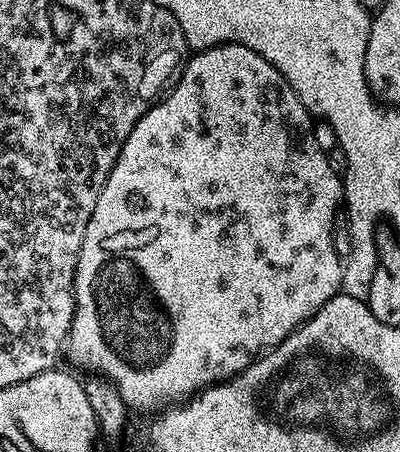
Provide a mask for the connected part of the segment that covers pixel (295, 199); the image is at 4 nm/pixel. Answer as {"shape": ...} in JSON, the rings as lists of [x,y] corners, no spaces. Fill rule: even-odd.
{"shape":[[[220,43],[217,47],[208,47],[204,51],[195,52],[183,64],[175,83],[163,98],[149,107],[148,112],[136,122],[134,129],[130,129],[130,137],[126,137],[126,141],[122,145],[114,169],[98,197],[98,205],[94,205],[94,213],[86,225],[86,237],[82,237],[82,249],[76,266],[76,308],[74,309],[72,328],[68,334],[66,344],[66,359],[73,363],[71,366],[73,368],[81,367],[84,373],[91,373],[93,376],[104,376],[110,382],[115,383],[118,393],[121,394],[122,401],[133,412],[135,410],[153,410],[152,412],[155,412],[157,409],[179,404],[181,401],[191,399],[193,395],[203,391],[204,388],[211,387],[213,383],[223,383],[225,379],[232,379],[238,373],[242,373],[255,359],[260,358],[265,351],[276,347],[290,332],[297,331],[311,315],[318,313],[318,309],[322,309],[322,305],[326,305],[326,301],[330,301],[334,296],[341,294],[341,283],[343,281],[344,265],[342,255],[336,252],[336,243],[332,240],[332,226],[336,223],[336,210],[339,207],[341,210],[342,207],[342,175],[337,168],[336,171],[332,168],[332,163],[328,160],[331,159],[329,152],[324,151],[318,145],[313,116],[308,114],[307,109],[302,105],[302,101],[294,93],[292,86],[286,81],[286,77],[282,77],[282,73],[278,73],[274,69],[274,65],[270,61],[266,61],[266,57],[254,53],[254,49],[246,49],[246,45],[241,43]]]}

